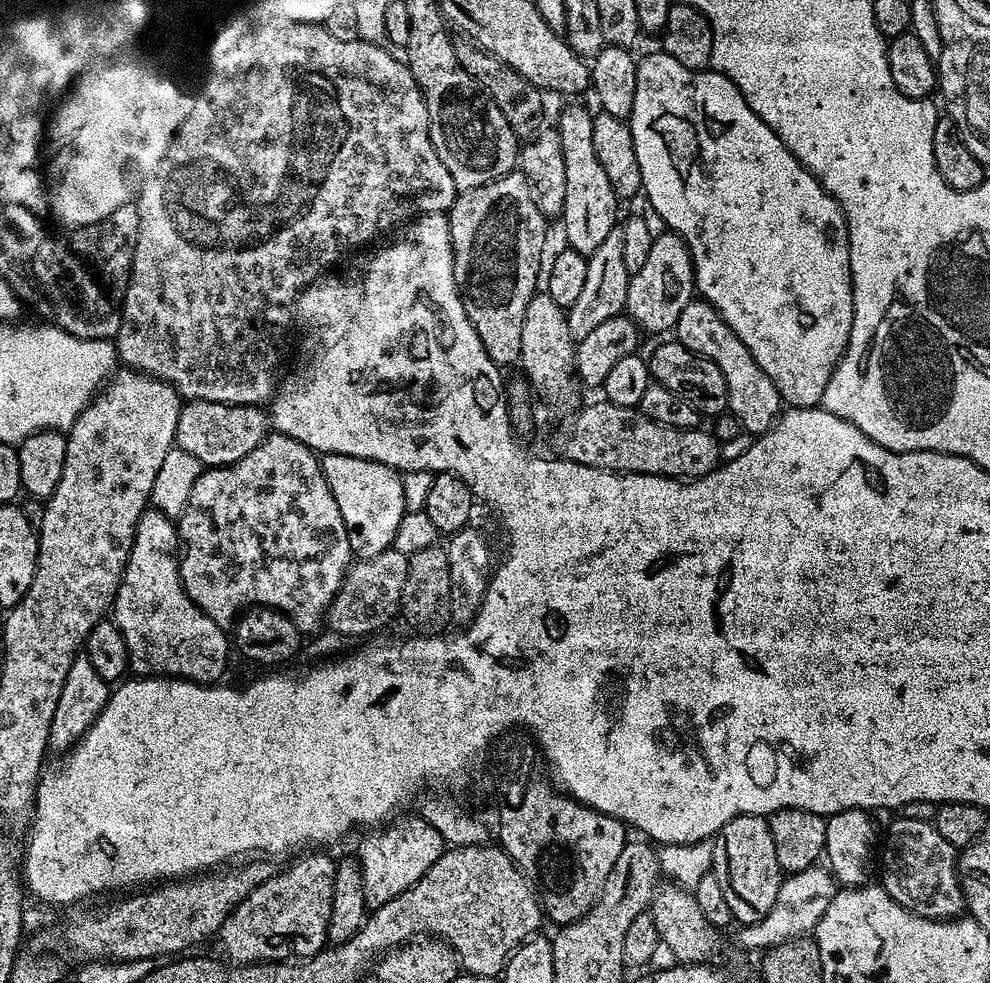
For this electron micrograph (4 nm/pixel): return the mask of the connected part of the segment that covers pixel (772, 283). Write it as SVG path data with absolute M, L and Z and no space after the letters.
M656 50L649 56L640 56L636 65L636 73L638 74L638 86L634 94L634 110L630 117L630 127L632 129L632 137L634 138L634 154L638 154L638 170L642 170L642 196L648 199L648 204L664 219L663 227L671 230L684 240L684 245L688 248L688 253L692 255L692 269L696 271L696 292L709 304L720 312L720 316L728 323L730 330L734 330L734 334L738 334L738 338L742 338L742 342L746 346L746 350L750 350L750 354L754 354L754 362L758 362L758 366L762 366L762 370L774 382L774 386L778 390L781 401L785 405L794 408L814 408L820 404L822 394L826 390L826 386L830 382L830 378L834 374L834 370L840 365L840 359L844 357L844 352L848 349L848 339L850 338L850 330L852 329L852 275L850 274L850 250L848 249L848 223L844 217L844 212L840 208L840 204L825 188L817 182L815 176L800 165L797 156L786 147L786 145L778 138L778 134L774 134L774 130L770 130L770 126L766 126L766 122L762 122L762 118L758 114L754 114L754 110L750 110L750 106L746 102L746 98L738 90L738 86L734 86L734 82L730 82L730 78L726 78L720 72L715 70L697 70L682 66L682 62L677 62L675 58L670 58L670 54L666 54L663 50Z

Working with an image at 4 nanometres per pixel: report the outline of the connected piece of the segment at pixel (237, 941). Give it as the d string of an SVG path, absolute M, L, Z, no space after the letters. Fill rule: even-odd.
M304 856L288 872L280 872L253 887L224 919L218 940L233 956L247 966L281 959L280 948L289 944L296 958L311 958L328 944L328 923L334 898L337 861L328 856Z

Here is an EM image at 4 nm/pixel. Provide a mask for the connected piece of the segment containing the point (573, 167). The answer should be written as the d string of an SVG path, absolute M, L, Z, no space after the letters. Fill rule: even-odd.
M568 102L564 109L560 112L560 124L558 123L558 131L560 133L560 141L562 142L562 156L566 158L566 206L562 223L564 223L564 236L567 247L573 248L575 252L580 252L584 256L591 256L594 250L598 250L598 246L602 246L602 242L606 242L606 238L610 234L612 228L617 227L616 207L618 201L614 190L610 186L610 182L606 179L606 170L602 170L602 162L598 162L598 154L594 154L594 126L592 125L593 113L587 112L583 108L583 103Z

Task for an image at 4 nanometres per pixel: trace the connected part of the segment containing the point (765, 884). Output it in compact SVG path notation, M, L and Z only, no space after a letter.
M736 816L722 826L714 841L711 872L718 878L718 886L722 886L733 921L740 926L758 923L770 913L782 881L767 819L762 816Z

